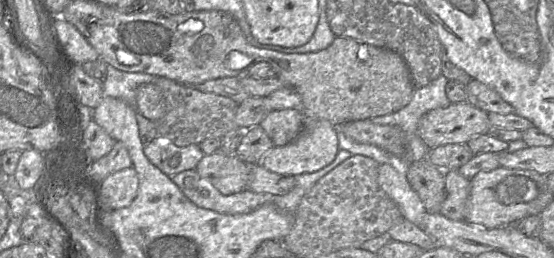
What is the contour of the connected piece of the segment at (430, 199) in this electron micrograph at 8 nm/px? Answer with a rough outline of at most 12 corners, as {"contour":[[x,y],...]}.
{"contour":[[425,158],[404,172],[425,210],[440,213],[444,171]]}

